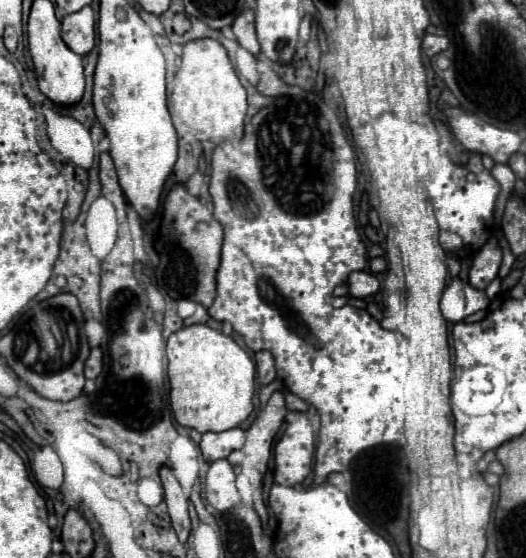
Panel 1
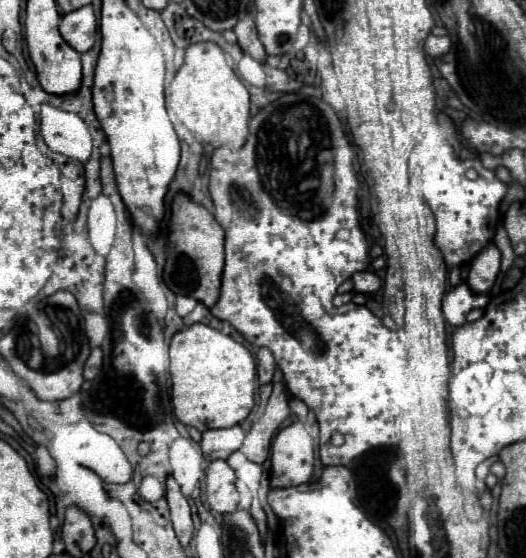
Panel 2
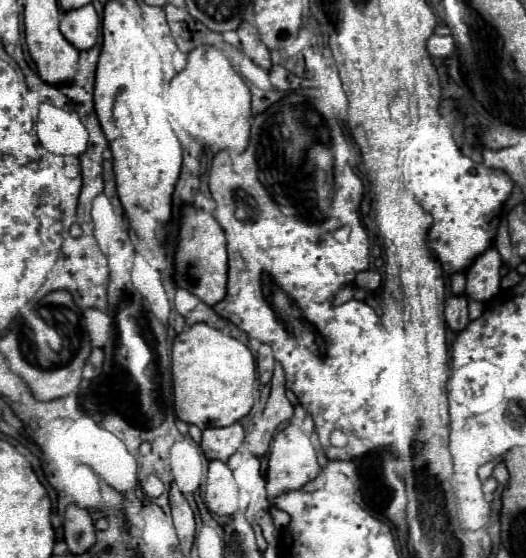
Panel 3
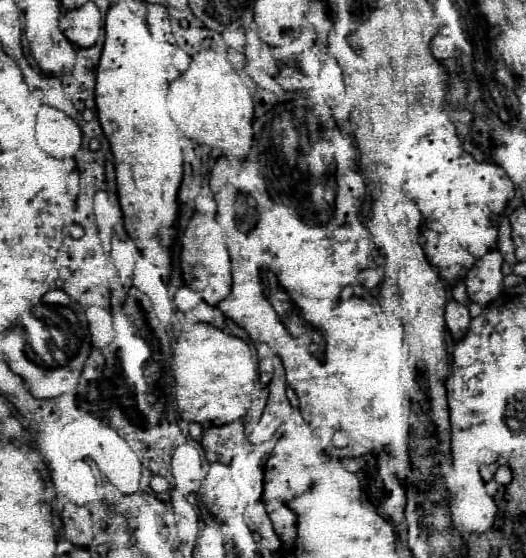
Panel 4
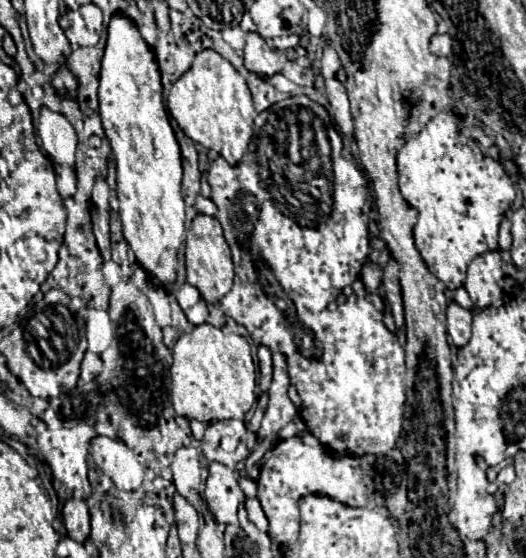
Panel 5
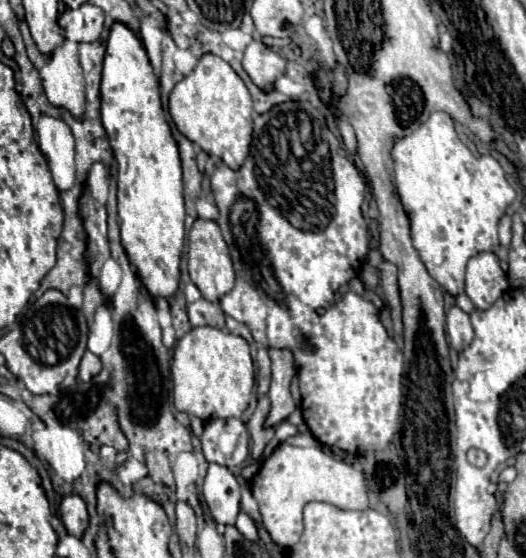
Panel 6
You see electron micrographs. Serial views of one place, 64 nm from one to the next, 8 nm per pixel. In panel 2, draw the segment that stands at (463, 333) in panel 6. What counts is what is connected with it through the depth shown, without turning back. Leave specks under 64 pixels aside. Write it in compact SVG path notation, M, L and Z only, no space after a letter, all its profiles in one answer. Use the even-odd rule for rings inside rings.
M460 282L450 292L446 292L446 296L442 300L442 312L444 312L444 318L448 324L460 326L466 322L466 314L470 310L486 308L486 304L488 304L486 294L478 294L478 292L470 290L468 284Z

